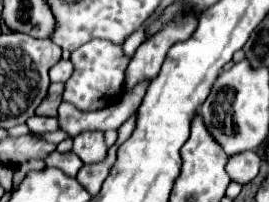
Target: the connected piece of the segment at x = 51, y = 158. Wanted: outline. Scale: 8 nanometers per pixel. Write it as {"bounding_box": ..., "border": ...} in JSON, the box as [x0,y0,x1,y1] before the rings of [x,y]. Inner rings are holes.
{"bounding_box":[45,150,83,176],"border":[[[71,150],[71,152],[51,152],[47,158],[45,158],[45,166],[53,166],[53,168],[59,168],[63,170],[67,176],[75,176],[77,170],[83,166],[83,160]]]}

